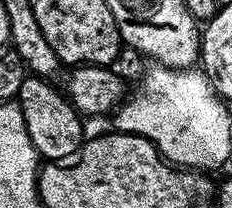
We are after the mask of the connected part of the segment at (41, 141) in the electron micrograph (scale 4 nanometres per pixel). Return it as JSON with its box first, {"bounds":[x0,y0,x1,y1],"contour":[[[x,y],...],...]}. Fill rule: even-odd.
{"bounds":[18,74,86,161],"contour":[[[25,74],[18,102],[24,118],[24,131],[30,133],[30,141],[36,154],[44,161],[68,161],[79,152],[86,142],[80,112],[72,108],[63,90],[51,87],[47,78]]]}

